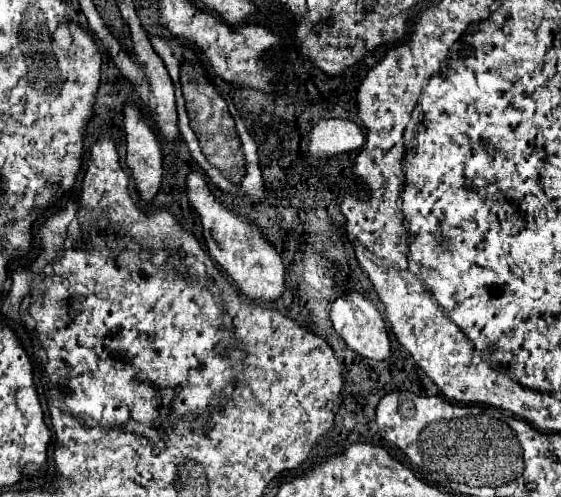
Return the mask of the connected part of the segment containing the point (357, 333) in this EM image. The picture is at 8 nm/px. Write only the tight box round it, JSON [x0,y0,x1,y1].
[331,290,391,360]

